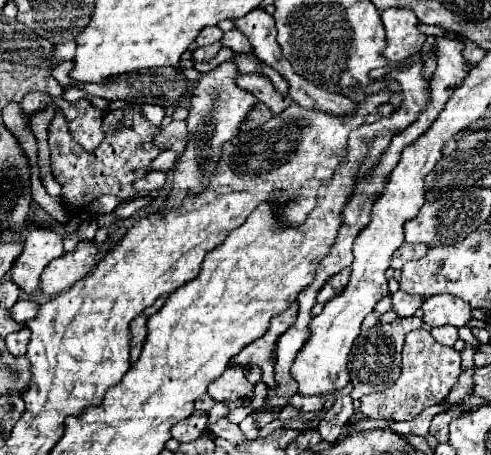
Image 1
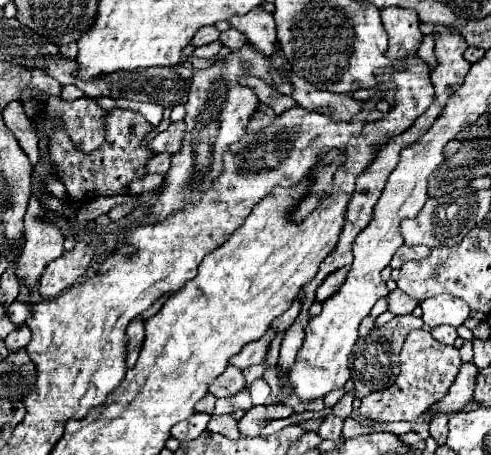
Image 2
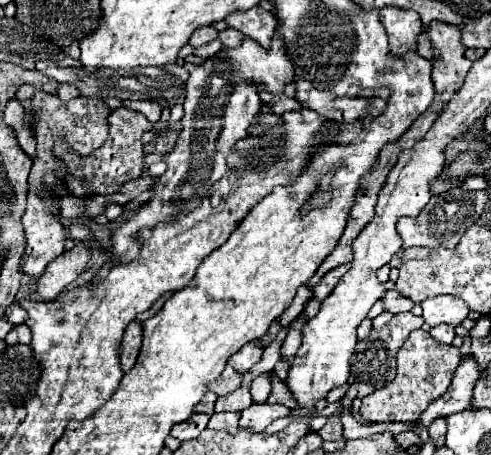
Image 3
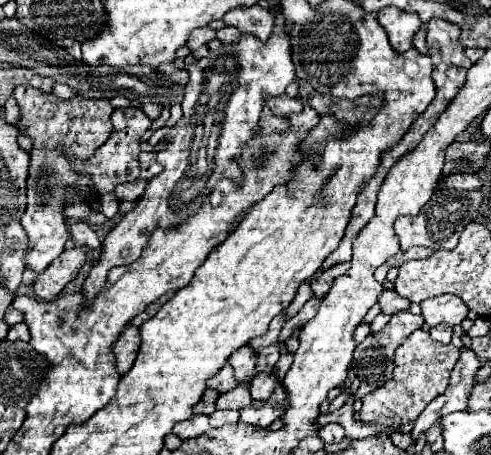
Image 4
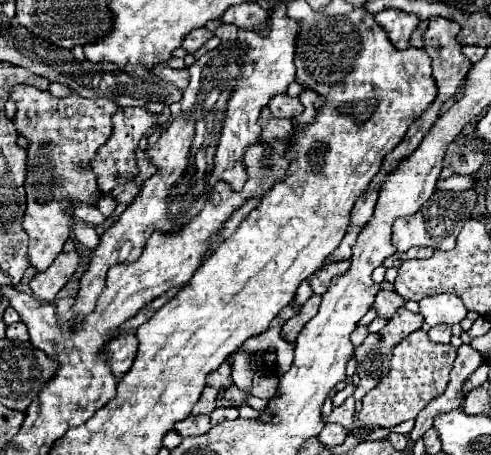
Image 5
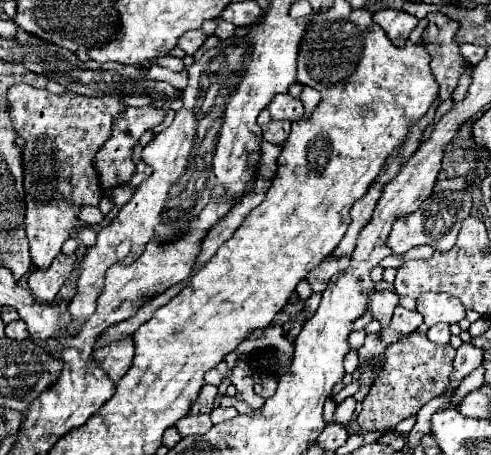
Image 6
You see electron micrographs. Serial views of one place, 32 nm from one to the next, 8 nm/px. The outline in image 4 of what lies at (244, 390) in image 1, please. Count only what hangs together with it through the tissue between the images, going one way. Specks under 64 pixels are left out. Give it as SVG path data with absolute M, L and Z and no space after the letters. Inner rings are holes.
M226 364L214 378L208 380L208 388L216 390L218 394L226 394L226 392L230 392L236 386L238 386L238 380L236 380L234 370L232 370L230 364Z

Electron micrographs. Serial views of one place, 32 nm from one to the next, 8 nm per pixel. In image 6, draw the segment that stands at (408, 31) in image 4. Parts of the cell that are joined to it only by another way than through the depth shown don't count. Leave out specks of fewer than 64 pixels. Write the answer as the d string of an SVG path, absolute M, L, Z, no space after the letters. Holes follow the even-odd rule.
M386 8L386 10L380 10L374 14L374 22L384 28L384 32L388 34L388 38L392 40L394 46L404 46L410 32L418 24L418 18L408 12L402 12L402 10Z

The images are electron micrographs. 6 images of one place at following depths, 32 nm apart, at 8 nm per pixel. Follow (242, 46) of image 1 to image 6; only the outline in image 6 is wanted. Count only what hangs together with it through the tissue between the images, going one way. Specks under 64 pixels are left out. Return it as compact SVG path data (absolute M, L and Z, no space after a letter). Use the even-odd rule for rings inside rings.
M216 18L216 22L218 22L218 28L216 28L214 34L216 34L220 40L228 40L228 38L234 36L234 32L236 32L236 26L234 26L234 24L224 22L224 20L220 20L220 18Z

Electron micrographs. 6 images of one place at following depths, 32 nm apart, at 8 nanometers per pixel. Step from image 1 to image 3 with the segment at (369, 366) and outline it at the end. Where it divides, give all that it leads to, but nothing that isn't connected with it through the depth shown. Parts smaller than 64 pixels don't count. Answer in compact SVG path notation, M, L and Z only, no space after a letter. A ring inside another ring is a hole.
M412 312L396 314L384 328L372 330L366 340L360 340L356 344L356 352L352 354L350 372L352 372L354 380L358 382L358 398L364 398L366 394L370 394L370 392L374 392L374 390L378 390L384 384L394 380L394 376L396 376L396 352L400 350L400 344L404 344L408 334L412 330L420 328L422 324L424 324L424 320L420 316L414 316Z

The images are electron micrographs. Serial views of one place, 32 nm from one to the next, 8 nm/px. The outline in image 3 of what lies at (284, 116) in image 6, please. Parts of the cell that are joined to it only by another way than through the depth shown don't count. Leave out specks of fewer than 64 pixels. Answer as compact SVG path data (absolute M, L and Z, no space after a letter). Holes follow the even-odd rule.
M258 86L258 92L260 92L260 100L264 104L268 104L274 114L284 114L284 112L292 112L292 110L298 110L300 108L300 102L296 98L290 98L286 94L278 94L278 96L272 96L264 86Z

